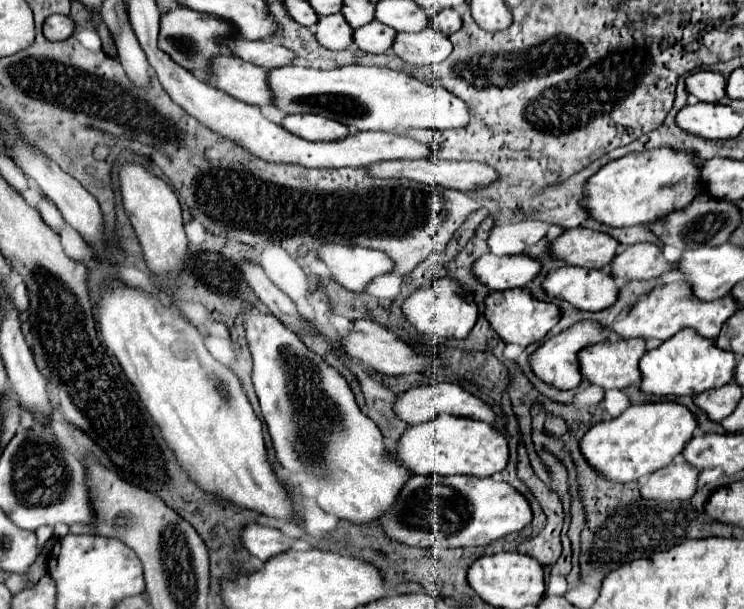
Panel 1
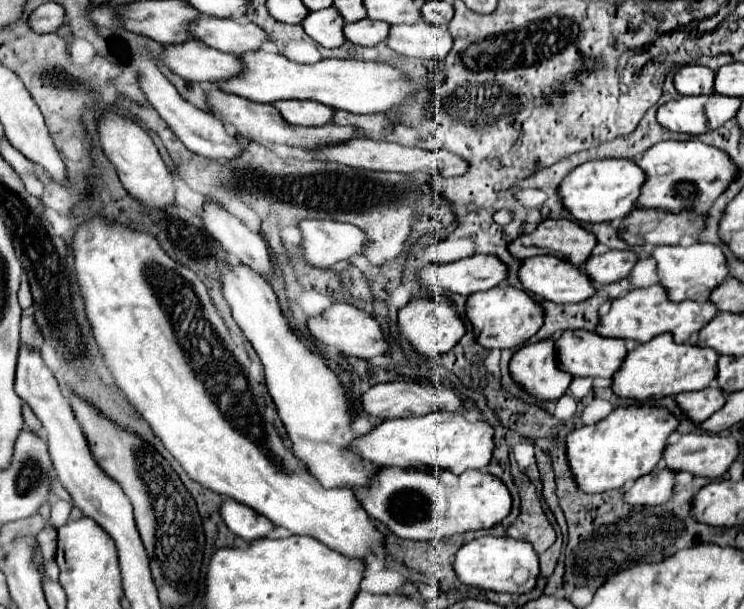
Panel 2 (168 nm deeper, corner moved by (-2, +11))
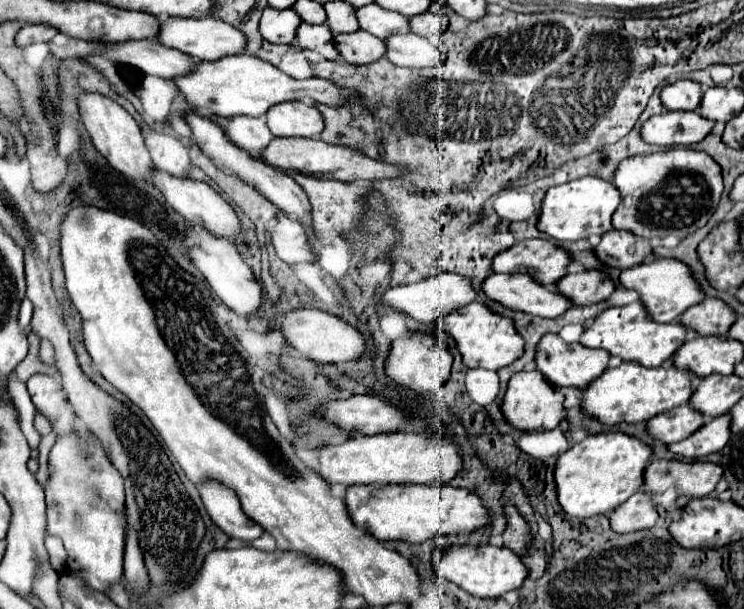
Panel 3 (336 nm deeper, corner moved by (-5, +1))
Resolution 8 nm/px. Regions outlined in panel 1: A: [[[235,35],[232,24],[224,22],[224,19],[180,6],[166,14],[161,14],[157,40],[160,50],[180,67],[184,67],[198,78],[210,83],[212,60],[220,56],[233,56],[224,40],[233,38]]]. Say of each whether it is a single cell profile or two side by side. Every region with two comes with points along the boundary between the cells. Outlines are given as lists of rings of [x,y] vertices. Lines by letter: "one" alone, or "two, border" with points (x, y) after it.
A: one

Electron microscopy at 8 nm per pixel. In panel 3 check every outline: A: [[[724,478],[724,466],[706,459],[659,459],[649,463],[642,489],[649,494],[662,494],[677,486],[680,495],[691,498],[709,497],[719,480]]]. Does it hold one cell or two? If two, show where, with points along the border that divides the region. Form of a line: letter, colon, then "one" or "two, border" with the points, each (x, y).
A: one

